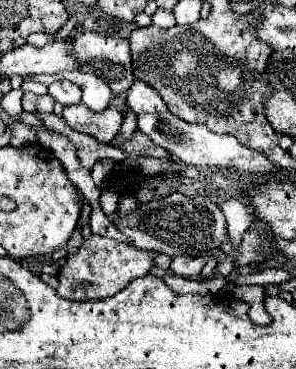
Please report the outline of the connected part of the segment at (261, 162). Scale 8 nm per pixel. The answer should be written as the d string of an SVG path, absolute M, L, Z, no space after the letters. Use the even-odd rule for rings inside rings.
M164 111L160 115L150 115L150 113L138 115L138 129L144 135L148 135L152 139L152 143L156 143L158 147L164 147L176 161L182 161L186 165L194 165L202 171L216 169L216 167L230 167L230 169L238 169L244 173L270 173L276 167L262 153L240 145L236 137L218 135L204 125L186 123L178 117L174 117L170 111Z

